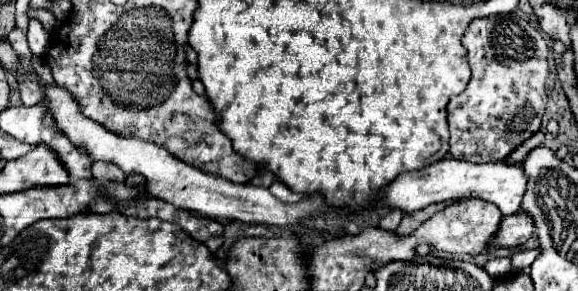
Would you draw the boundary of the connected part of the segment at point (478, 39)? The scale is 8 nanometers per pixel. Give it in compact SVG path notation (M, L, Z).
M496 16L496 18L478 18L478 20L474 20L474 22L468 26L468 30L466 30L466 34L464 34L464 38L462 38L462 46L466 48L466 58L468 58L468 64L470 64L470 68L472 68L472 78L470 78L466 90L464 90L460 96L452 98L450 104L448 104L450 154L452 154L452 158L456 158L456 160L466 160L466 162L474 162L474 164L506 160L524 140L528 140L530 136L534 136L534 134L540 130L540 126L542 126L542 116L544 116L544 108L546 108L546 78L548 78L548 54L550 54L550 50L548 50L548 46L546 46L546 40L542 38L542 34L540 34L534 26L518 26L518 24L514 24L514 20L516 20L516 18L510 20L510 18L500 18L500 16Z

